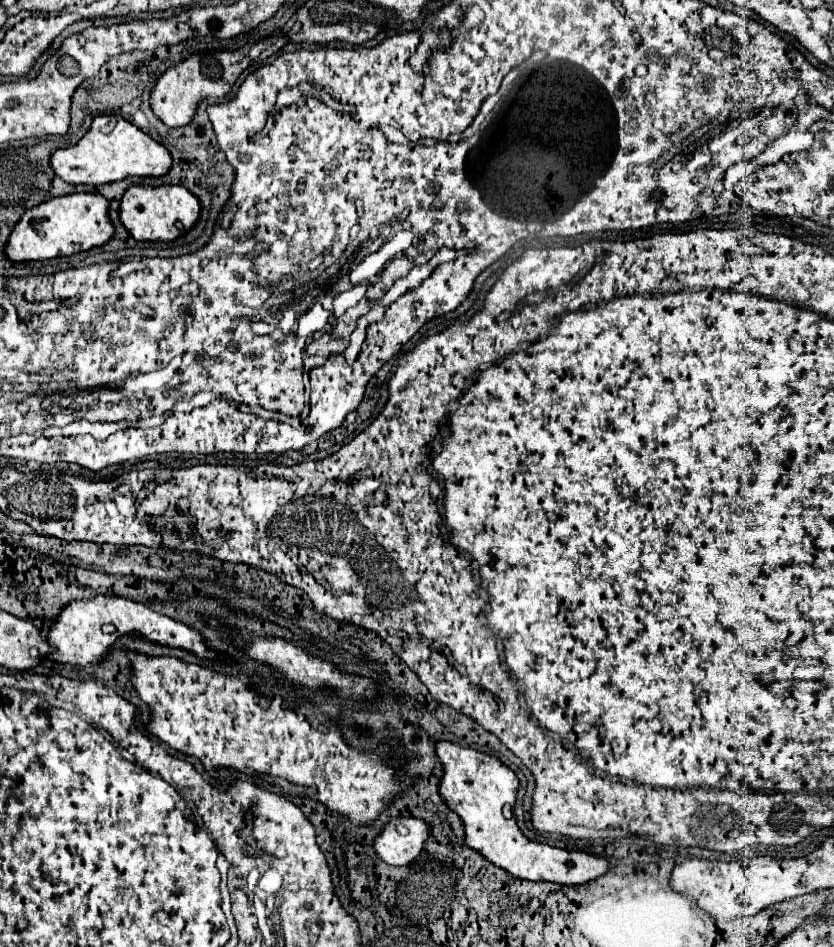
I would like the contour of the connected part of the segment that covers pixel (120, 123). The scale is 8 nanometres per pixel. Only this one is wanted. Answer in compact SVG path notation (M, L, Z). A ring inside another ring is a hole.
M100 115L94 119L92 129L74 145L58 149L52 155L52 167L58 177L72 185L104 185L126 177L160 177L172 167L170 151L132 125L120 115Z

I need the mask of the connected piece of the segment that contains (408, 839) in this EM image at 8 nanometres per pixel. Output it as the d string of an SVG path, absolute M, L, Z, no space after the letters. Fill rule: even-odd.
M390 817L374 839L376 855L388 865L408 865L424 849L428 823L414 817Z

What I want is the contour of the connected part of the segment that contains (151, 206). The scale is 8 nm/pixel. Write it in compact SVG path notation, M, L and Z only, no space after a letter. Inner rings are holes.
M132 185L122 197L120 219L136 241L174 241L196 225L200 211L198 197L182 185Z

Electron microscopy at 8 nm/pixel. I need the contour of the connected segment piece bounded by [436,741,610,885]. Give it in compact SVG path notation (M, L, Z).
M436 741L436 757L442 763L442 781L438 785L444 803L462 819L464 843L482 853L492 865L506 869L510 875L526 881L552 881L560 885L588 883L610 869L608 859L528 841L514 819L502 815L502 805L514 805L518 791L518 777L502 765L496 757L480 753L470 747L458 747L448 741Z

